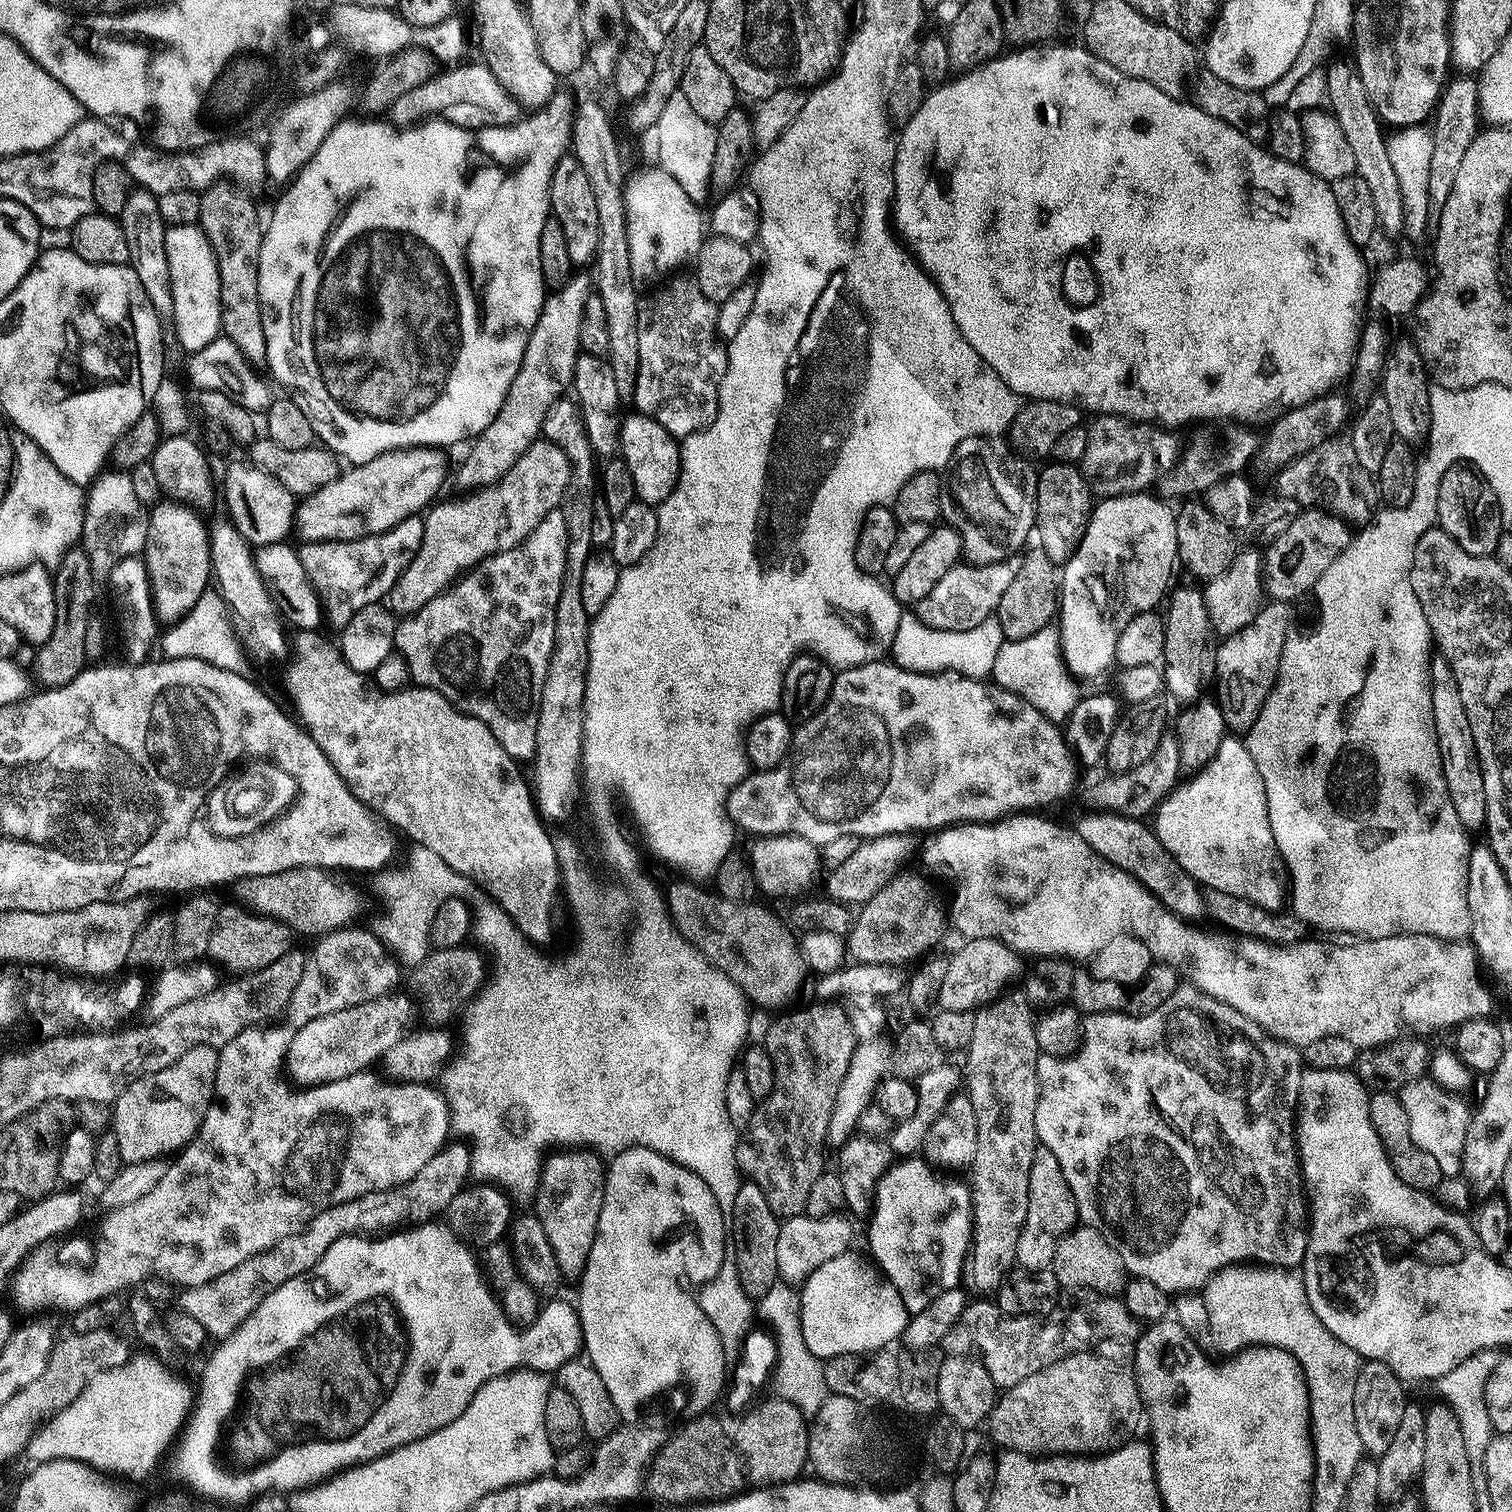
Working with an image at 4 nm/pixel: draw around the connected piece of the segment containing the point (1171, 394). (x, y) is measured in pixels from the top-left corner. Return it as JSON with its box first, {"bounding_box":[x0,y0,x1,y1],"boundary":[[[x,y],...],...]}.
{"bounding_box":[892,42,1366,430],"boundary":[[[1048,42],[1043,46],[1020,46],[1015,50],[1005,51],[994,60],[987,60],[977,68],[970,68],[953,75],[951,78],[937,83],[936,88],[925,95],[922,106],[918,106],[918,114],[910,118],[907,124],[899,129],[896,140],[896,165],[892,173],[896,183],[894,197],[894,222],[901,237],[911,248],[917,260],[928,275],[935,280],[942,290],[950,310],[954,314],[954,322],[958,330],[962,330],[962,338],[978,350],[982,362],[1006,382],[1011,392],[1025,401],[1053,400],[1063,404],[1073,404],[1085,413],[1096,412],[1105,416],[1118,416],[1141,424],[1155,424],[1169,430],[1179,429],[1179,424],[1188,424],[1191,420],[1210,422],[1208,420],[1226,420],[1244,425],[1271,425],[1280,419],[1291,408],[1302,406],[1314,398],[1324,396],[1337,387],[1336,383],[1354,368],[1354,357],[1360,334],[1360,311],[1366,308],[1366,276],[1364,280],[1364,260],[1361,251],[1352,244],[1347,236],[1346,228],[1335,202],[1334,190],[1329,181],[1318,178],[1303,163],[1291,164],[1282,158],[1273,156],[1267,147],[1257,141],[1246,138],[1234,126],[1226,126],[1226,122],[1216,120],[1206,114],[1195,103],[1184,104],[1180,100],[1170,98],[1158,90],[1158,86],[1150,86],[1150,82],[1142,82],[1138,78],[1130,78],[1122,74],[1122,70],[1114,70],[1110,62],[1098,58],[1087,48],[1076,44],[1060,44]]]}

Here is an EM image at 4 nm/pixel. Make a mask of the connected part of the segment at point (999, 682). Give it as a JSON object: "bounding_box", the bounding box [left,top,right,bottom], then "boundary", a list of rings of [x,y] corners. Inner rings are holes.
{"bounding_box":[991,626,1082,722],"boundary":[[[1052,626],[1038,630],[1038,634],[1030,634],[1030,638],[1005,640],[998,650],[998,658],[994,658],[991,679],[995,687],[1018,694],[1018,698],[1030,702],[1034,710],[1053,722],[1067,721],[1076,703],[1082,699],[1082,692],[1076,689],[1076,682],[1064,666],[1060,633]]]}

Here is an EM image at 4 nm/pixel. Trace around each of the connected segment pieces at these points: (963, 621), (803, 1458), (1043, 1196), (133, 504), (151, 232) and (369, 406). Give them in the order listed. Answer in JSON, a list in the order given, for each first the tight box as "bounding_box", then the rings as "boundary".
[{"bounding_box":[914,555,1022,633],"boundary":[[[1021,555],[1007,556],[1004,560],[988,564],[961,562],[951,567],[942,580],[922,598],[914,611],[920,621],[931,629],[957,633],[978,626],[995,613],[997,606],[1006,594],[1007,587],[1014,582],[1015,575],[1022,568]]]},{"bounding_box":[734,1399,809,1486],"boundary":[[[761,1399],[755,1406],[749,1407],[736,1424],[736,1436],[734,1432],[734,1447],[740,1454],[742,1471],[756,1486],[791,1484],[808,1464],[809,1421],[794,1403],[771,1399]]]},{"bounding_box":[1016,1147,1077,1272],"boundary":[[[1037,1147],[1030,1168],[1030,1202],[1026,1206],[1026,1222],[1018,1238],[1016,1264],[1028,1272],[1041,1272],[1044,1268],[1051,1268],[1058,1242],[1077,1224],[1074,1194],[1070,1190],[1070,1182],[1066,1182],[1066,1174],[1062,1174],[1058,1158],[1054,1158],[1050,1150]]]},{"bounding_box":[81,470,149,580],"boundary":[[[124,470],[101,473],[85,497],[81,543],[91,558],[92,573],[97,580],[107,579],[112,568],[126,557],[139,555],[149,534],[149,507],[134,493],[131,475]]]},{"bounding_box":[118,190,172,318],"boundary":[[[144,190],[133,191],[123,215],[118,219],[126,234],[126,243],[130,246],[130,266],[138,274],[138,282],[142,282],[142,290],[146,290],[146,298],[154,306],[161,317],[168,318],[172,314],[172,290],[170,288],[170,266],[166,262],[166,234],[168,228],[162,214],[158,210],[158,199]]]},{"bounding_box":[258,90,574,465],"boundary":[[[558,90],[553,94],[551,100],[543,108],[535,109],[533,114],[525,115],[514,124],[503,126],[487,126],[480,128],[477,132],[471,132],[460,124],[451,124],[448,118],[429,118],[419,124],[397,127],[397,125],[384,120],[352,120],[345,118],[339,120],[326,134],[326,142],[318,146],[318,154],[310,158],[310,162],[293,178],[283,189],[280,201],[272,212],[272,217],[267,217],[266,231],[260,241],[260,261],[258,262],[258,298],[262,306],[262,326],[266,334],[266,354],[268,355],[266,367],[272,371],[271,379],[277,385],[285,384],[297,392],[297,397],[304,396],[302,407],[307,412],[310,422],[316,431],[317,441],[329,452],[335,454],[341,461],[349,460],[349,465],[365,464],[374,458],[381,456],[383,452],[393,452],[399,448],[438,448],[443,449],[444,444],[460,444],[463,440],[471,441],[480,435],[490,422],[502,410],[502,402],[506,398],[506,390],[510,390],[510,382],[514,382],[514,374],[518,374],[518,366],[522,366],[522,354],[526,350],[526,342],[530,342],[530,334],[538,322],[538,314],[542,310],[546,299],[546,287],[543,282],[542,265],[539,261],[539,238],[542,226],[550,217],[550,205],[548,195],[550,194],[550,178],[554,174],[554,166],[569,151],[572,142],[572,112],[574,106],[564,90]]]}]

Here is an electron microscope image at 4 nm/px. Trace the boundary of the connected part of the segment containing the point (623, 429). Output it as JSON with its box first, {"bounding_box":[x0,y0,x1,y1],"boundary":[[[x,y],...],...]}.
{"bounding_box":[619,414,680,506],"boundary":[[[643,414],[625,415],[620,421],[619,455],[634,478],[634,490],[639,503],[659,506],[674,490],[680,473],[680,444],[654,418]]]}

